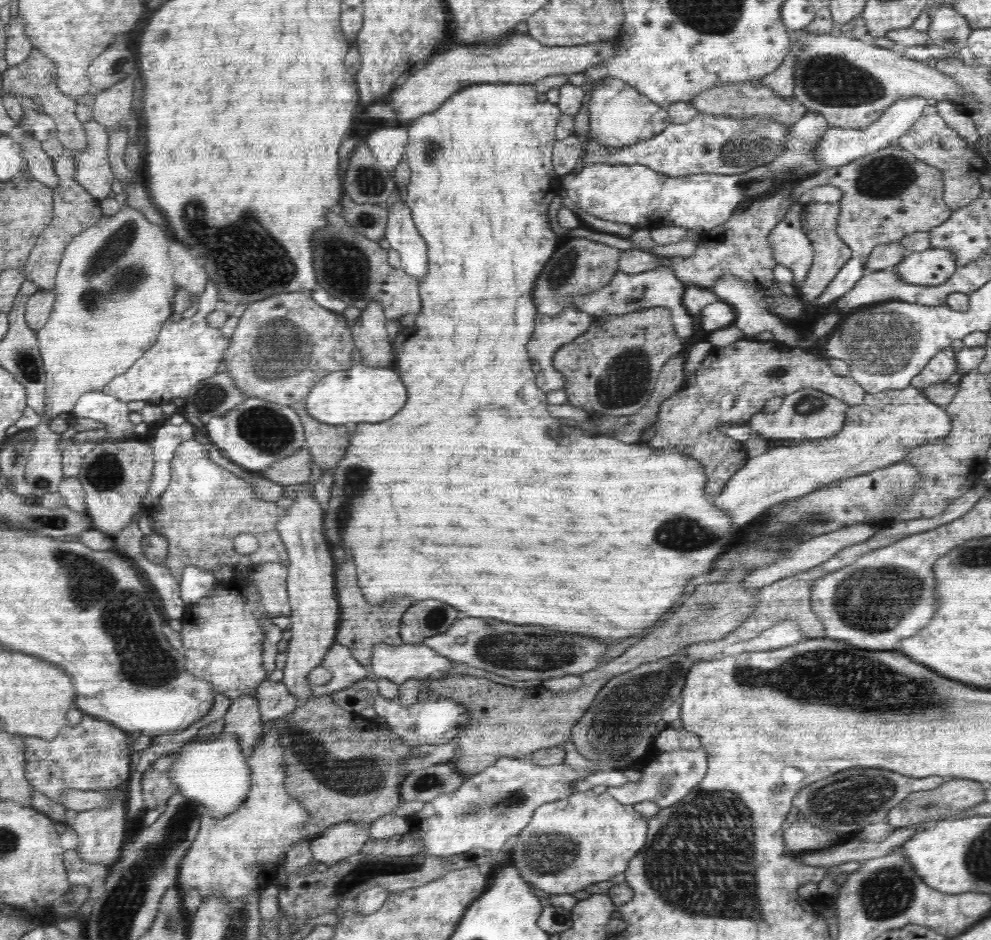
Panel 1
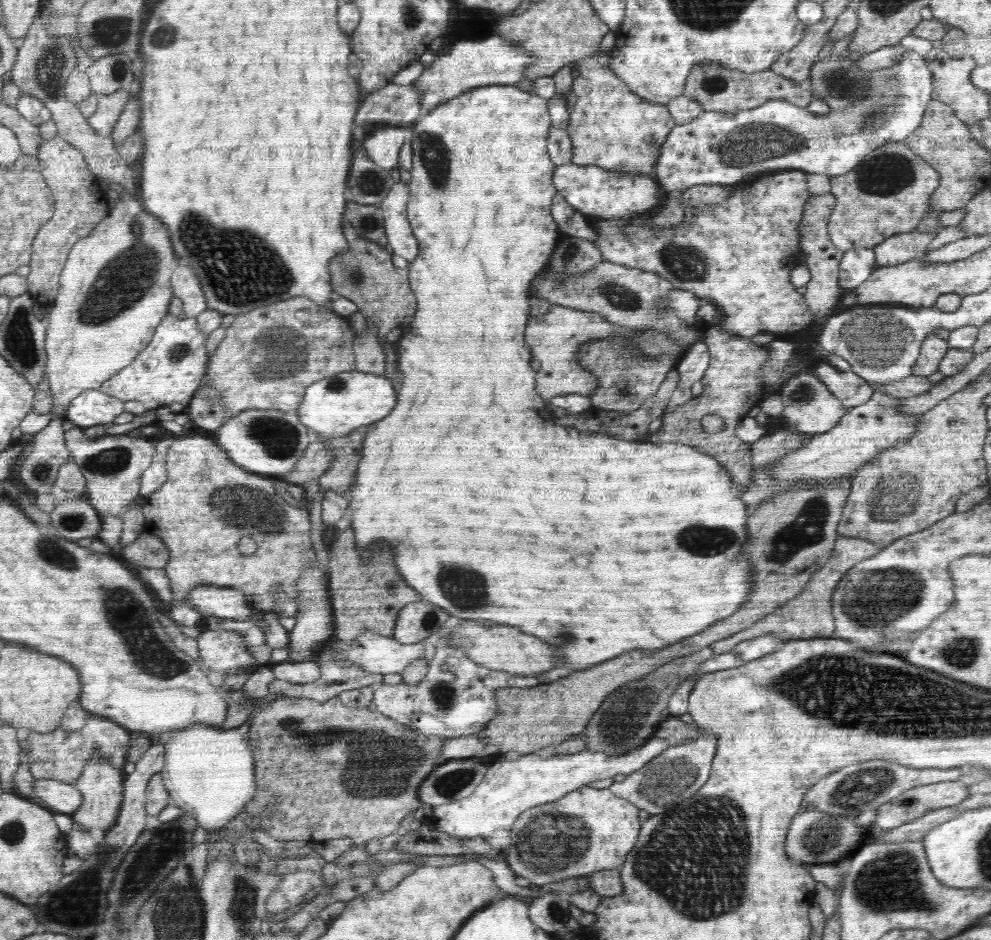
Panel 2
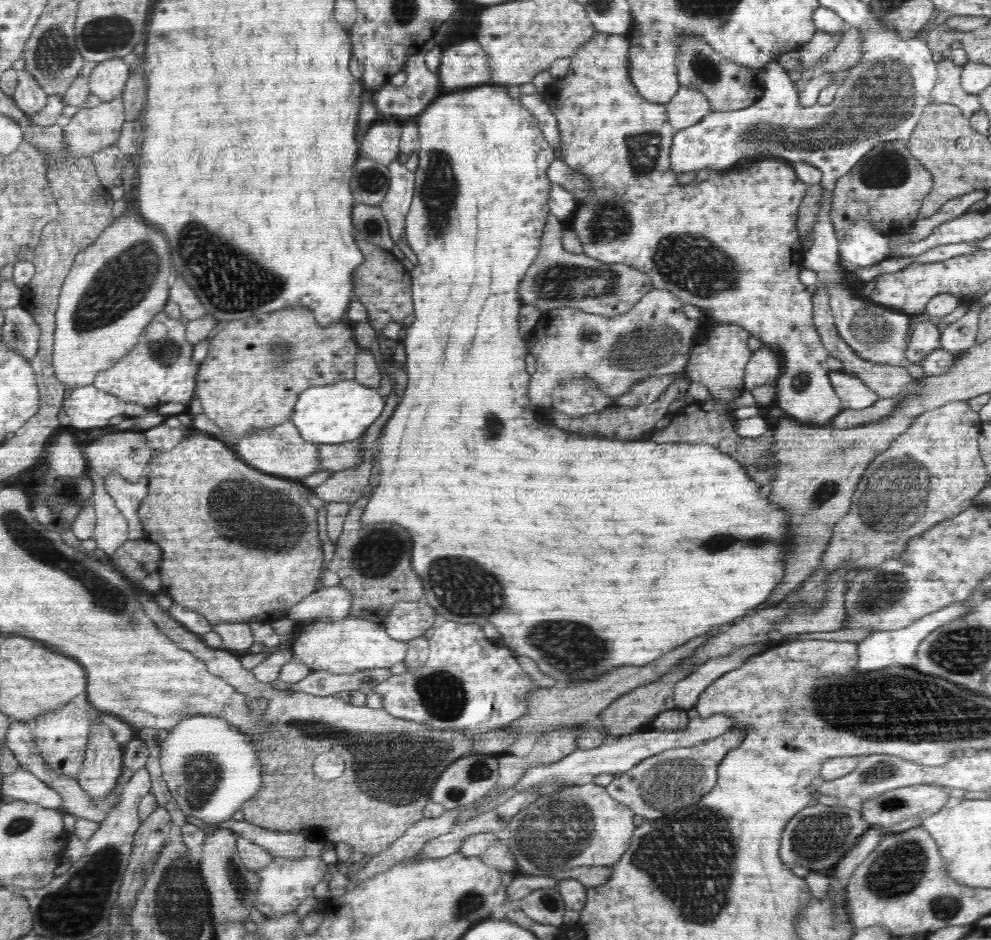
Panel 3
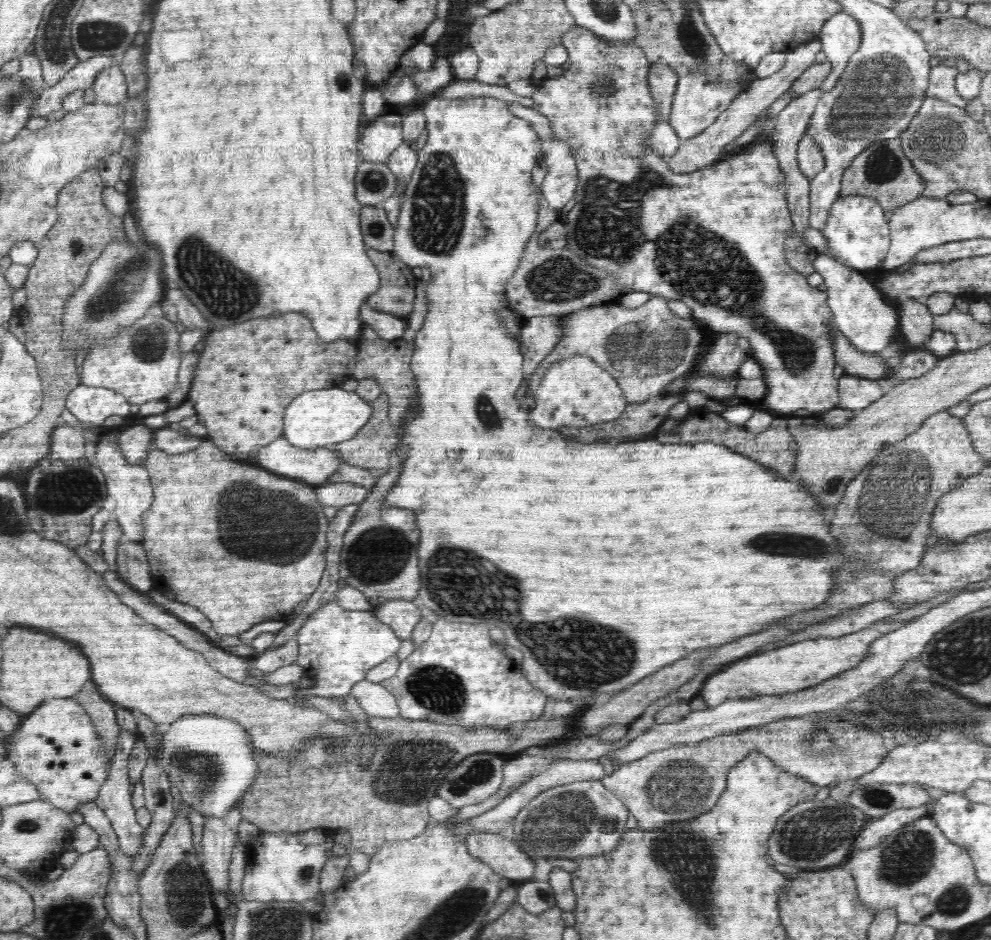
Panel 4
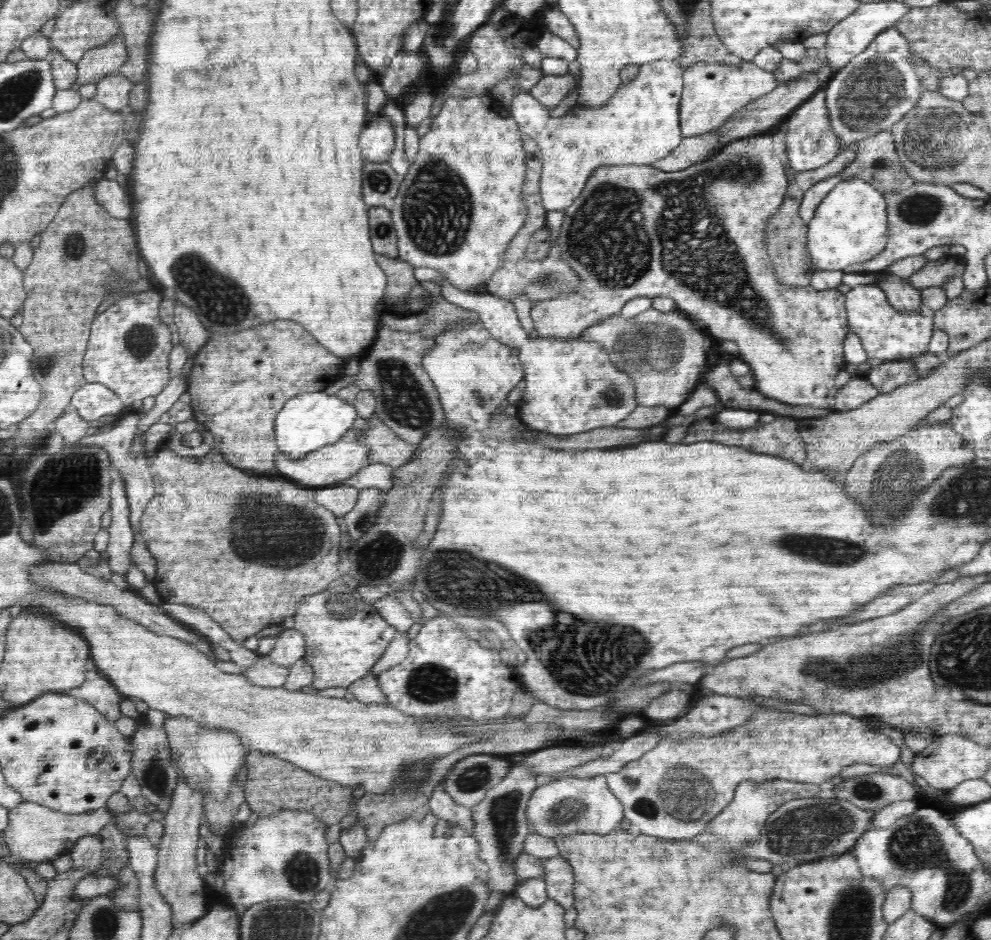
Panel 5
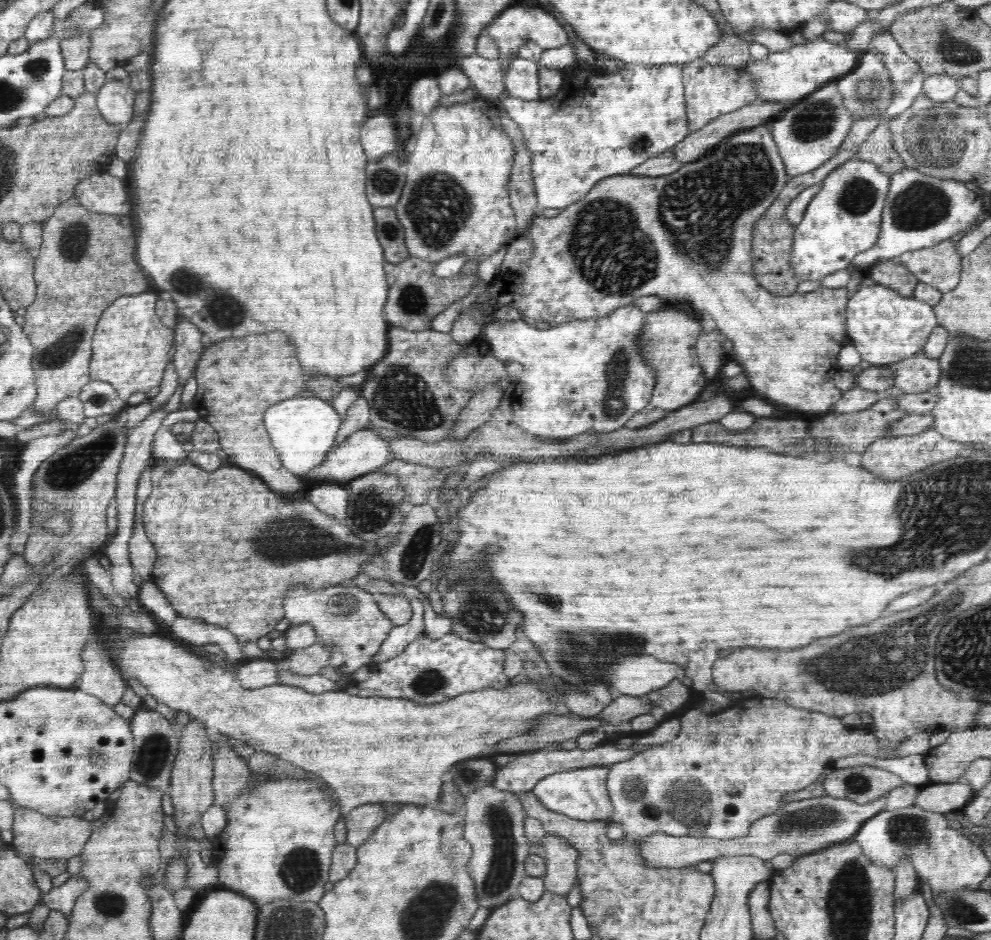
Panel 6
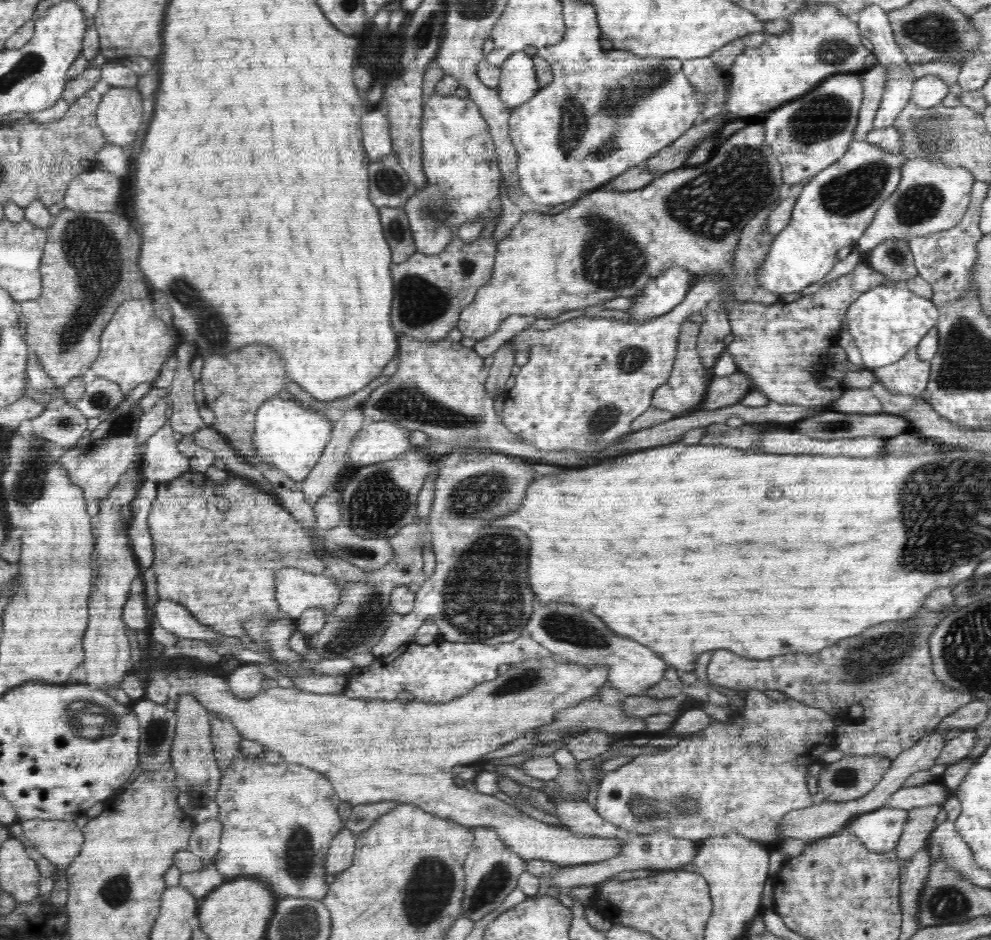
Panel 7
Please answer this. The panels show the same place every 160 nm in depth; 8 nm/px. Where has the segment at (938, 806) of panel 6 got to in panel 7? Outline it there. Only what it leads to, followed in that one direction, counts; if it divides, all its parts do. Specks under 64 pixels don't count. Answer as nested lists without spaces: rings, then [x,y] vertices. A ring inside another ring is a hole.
[[[938,780],[920,786],[902,786],[898,791],[892,794],[888,800],[891,807],[910,810],[918,806],[932,806],[940,804],[941,806],[948,800],[949,796],[954,794]]]

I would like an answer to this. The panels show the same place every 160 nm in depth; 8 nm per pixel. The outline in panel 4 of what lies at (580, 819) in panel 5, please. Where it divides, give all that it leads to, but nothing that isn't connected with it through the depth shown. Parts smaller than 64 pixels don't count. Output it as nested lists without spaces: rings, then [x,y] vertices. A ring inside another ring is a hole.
[[[584,780],[554,786],[540,792],[520,810],[510,824],[515,846],[532,861],[538,859],[576,860],[612,853],[618,846],[626,826],[629,810],[608,791],[601,780]]]

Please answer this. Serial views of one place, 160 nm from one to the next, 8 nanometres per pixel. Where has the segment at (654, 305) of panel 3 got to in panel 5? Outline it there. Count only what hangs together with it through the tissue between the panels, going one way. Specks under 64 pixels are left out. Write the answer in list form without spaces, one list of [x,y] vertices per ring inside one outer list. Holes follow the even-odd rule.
[[[650,306],[644,312],[629,319],[624,319],[620,313],[613,314],[603,321],[589,326],[578,337],[602,346],[603,351],[607,352],[612,366],[616,367],[618,371],[629,374],[635,386],[637,403],[640,406],[665,406],[677,411],[678,407],[702,382],[704,370],[708,370],[709,339],[701,333],[701,329],[696,329],[696,326],[692,325],[691,319],[684,312],[660,312]]]

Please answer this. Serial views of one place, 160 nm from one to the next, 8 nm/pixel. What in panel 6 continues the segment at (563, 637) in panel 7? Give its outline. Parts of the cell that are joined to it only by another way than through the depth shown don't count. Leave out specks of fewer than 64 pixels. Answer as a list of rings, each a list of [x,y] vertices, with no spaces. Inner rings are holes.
[[[630,656],[620,664],[610,664],[606,679],[622,695],[641,697],[659,688],[664,688],[672,680],[684,676],[684,669],[671,662],[660,662],[652,656]]]

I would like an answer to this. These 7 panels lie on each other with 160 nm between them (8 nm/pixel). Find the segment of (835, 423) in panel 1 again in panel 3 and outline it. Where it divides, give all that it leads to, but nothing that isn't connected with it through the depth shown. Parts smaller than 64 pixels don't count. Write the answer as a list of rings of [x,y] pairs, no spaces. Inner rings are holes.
[[[597,32],[590,42],[580,46],[574,56],[570,56],[572,67],[570,75],[566,75],[562,79],[556,79],[551,84],[548,84],[542,94],[543,99],[548,102],[550,110],[556,116],[556,121],[558,121],[563,161],[572,169],[576,169],[578,173],[582,173],[584,177],[588,177],[588,181],[590,181],[590,192],[588,192],[584,203],[578,204],[570,229],[579,236],[586,256],[608,264],[620,263],[636,268],[652,279],[654,288],[668,290],[682,303],[697,306],[705,314],[710,312],[710,314],[706,315],[714,316],[718,322],[742,326],[752,336],[760,338],[766,347],[776,351],[776,355],[780,357],[782,364],[784,364],[782,372],[780,372],[780,376],[776,380],[778,382],[776,386],[778,386],[778,402],[780,402],[778,406],[784,412],[785,417],[793,418],[808,425],[827,426],[832,418],[836,414],[840,414],[844,408],[841,406],[841,400],[829,381],[831,370],[827,366],[827,360],[830,356],[826,347],[822,344],[817,328],[813,323],[812,294],[807,292],[807,286],[799,279],[799,272],[804,268],[804,256],[802,246],[799,243],[800,236],[797,220],[800,204],[802,204],[802,198],[804,198],[804,194],[808,190],[808,185],[798,178],[796,171],[788,162],[780,158],[762,158],[756,159],[746,170],[733,167],[730,170],[726,170],[726,172],[710,173],[707,180],[702,182],[694,184],[693,181],[690,185],[681,186],[677,182],[677,177],[671,176],[672,172],[670,171],[671,162],[669,156],[675,130],[669,123],[665,105],[646,100],[643,96],[640,96],[640,93],[633,85],[629,77],[629,48],[630,43],[625,35]]]

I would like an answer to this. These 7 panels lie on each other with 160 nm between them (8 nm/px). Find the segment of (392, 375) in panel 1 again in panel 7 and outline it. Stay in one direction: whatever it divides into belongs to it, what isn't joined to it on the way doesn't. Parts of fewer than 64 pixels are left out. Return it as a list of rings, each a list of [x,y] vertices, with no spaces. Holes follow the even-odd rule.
[[[276,396],[263,402],[256,412],[252,447],[264,463],[280,469],[293,481],[303,481],[330,442],[333,422],[324,413],[304,407],[289,396]]]

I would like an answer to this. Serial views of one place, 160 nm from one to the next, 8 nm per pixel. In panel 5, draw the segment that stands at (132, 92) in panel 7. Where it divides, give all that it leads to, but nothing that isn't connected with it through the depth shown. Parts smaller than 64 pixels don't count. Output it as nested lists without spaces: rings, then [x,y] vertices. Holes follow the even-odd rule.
[[[112,73],[99,79],[95,85],[97,88],[95,99],[99,100],[106,109],[127,111],[129,94],[135,83],[125,76]]]

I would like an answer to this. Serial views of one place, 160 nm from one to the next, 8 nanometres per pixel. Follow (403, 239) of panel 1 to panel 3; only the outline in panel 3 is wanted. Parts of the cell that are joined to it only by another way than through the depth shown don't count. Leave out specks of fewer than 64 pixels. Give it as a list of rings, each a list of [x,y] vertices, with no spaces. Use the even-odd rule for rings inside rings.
[[[400,159],[388,164],[389,189],[379,204],[388,222],[390,236],[397,246],[405,235],[405,220],[415,190],[415,172],[410,171]]]

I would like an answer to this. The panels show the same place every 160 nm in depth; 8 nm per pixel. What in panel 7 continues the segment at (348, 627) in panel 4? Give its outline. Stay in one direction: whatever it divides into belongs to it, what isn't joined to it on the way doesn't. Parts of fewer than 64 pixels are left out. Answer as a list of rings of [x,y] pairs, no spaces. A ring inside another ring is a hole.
[[[296,567],[282,568],[276,582],[276,602],[289,618],[300,618],[310,608],[321,608],[330,615],[342,598],[341,582]]]

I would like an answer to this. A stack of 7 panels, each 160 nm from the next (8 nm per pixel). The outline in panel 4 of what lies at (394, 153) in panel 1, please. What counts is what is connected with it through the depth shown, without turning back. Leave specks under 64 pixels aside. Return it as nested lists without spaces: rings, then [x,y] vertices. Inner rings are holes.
[[[389,113],[376,117],[359,139],[362,160],[385,163],[403,142],[403,115]]]

